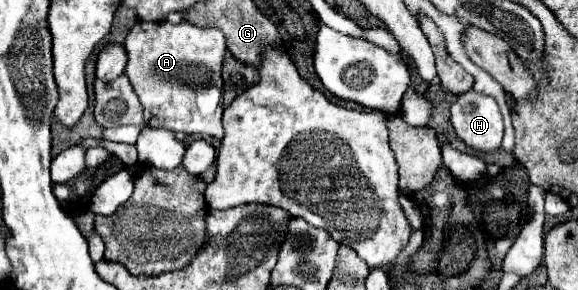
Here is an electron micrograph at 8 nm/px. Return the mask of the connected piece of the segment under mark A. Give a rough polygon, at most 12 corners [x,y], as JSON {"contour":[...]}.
{"contour":[[137,20],[145,124],[223,138],[223,32]]}

